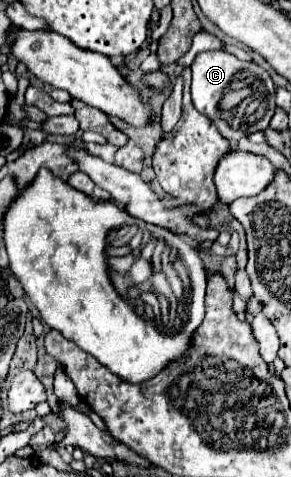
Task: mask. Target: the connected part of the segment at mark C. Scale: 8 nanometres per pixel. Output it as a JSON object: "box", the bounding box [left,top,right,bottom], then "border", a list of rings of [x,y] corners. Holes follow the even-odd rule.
{"box":[191,51,275,145],"border":[[[205,51],[205,53],[199,53],[191,65],[191,71],[193,71],[193,83],[191,83],[191,95],[193,95],[193,105],[199,113],[203,113],[205,117],[209,117],[219,133],[229,139],[233,145],[241,139],[241,137],[247,137],[255,131],[263,131],[267,129],[273,113],[275,113],[275,85],[273,85],[273,79],[269,77],[269,73],[255,65],[255,63],[245,63],[245,61],[239,61],[235,55],[227,53],[227,51]],[[245,75],[251,75],[253,77],[253,83],[247,87],[247,89],[239,89],[241,83],[237,79],[245,77]],[[253,89],[255,93],[255,101],[251,101],[247,107],[245,107],[245,113],[235,113],[237,105],[245,99],[253,99],[253,93],[249,91]]]}

